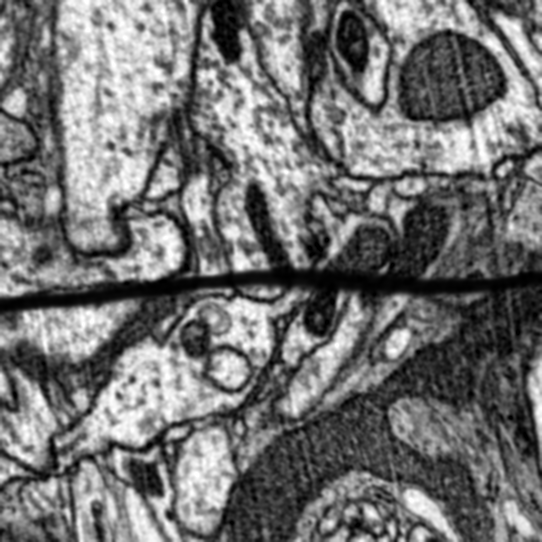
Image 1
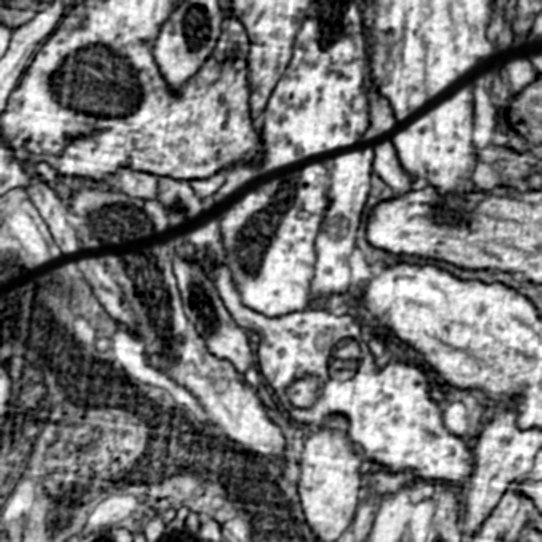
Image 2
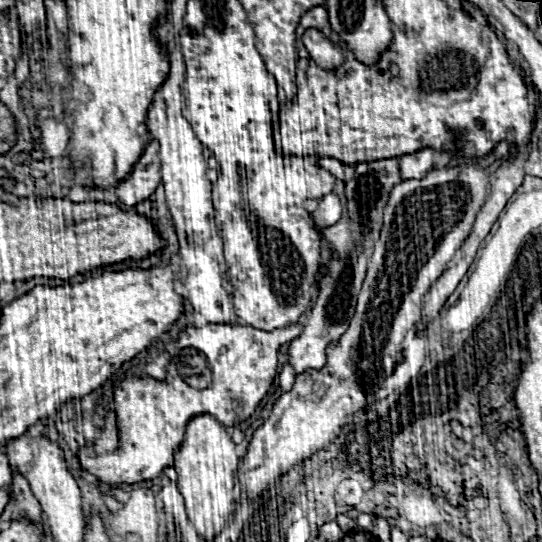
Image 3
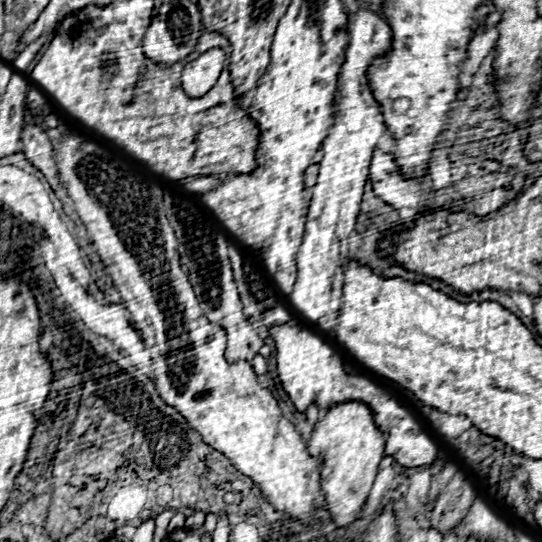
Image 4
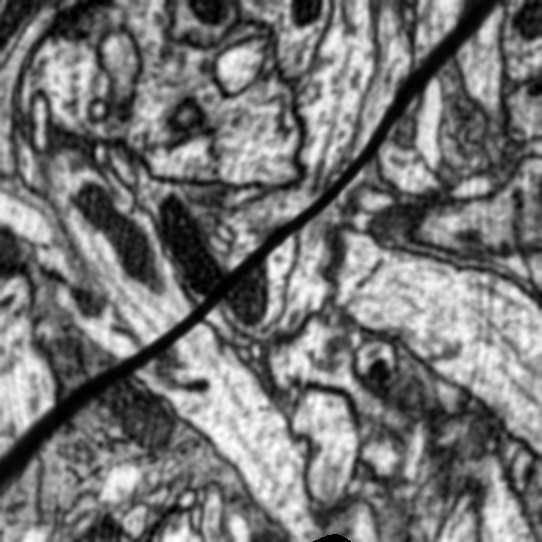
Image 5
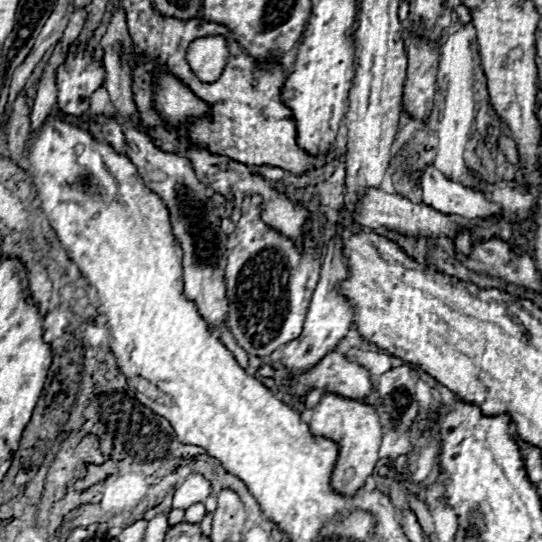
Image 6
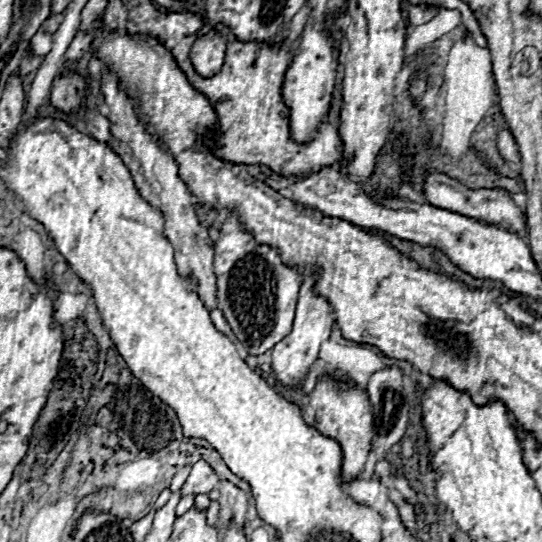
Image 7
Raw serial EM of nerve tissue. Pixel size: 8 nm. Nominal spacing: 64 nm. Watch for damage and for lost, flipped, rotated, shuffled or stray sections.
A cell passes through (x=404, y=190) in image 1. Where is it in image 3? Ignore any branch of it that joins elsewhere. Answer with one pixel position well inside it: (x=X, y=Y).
(x=415, y=166)

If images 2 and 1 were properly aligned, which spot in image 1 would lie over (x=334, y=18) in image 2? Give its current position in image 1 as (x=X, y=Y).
(x=222, y=23)

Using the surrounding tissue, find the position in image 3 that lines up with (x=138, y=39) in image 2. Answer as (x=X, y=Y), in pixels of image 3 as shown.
(x=408, y=28)

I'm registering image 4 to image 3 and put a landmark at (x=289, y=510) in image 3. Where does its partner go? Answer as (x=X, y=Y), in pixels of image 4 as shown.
(x=251, y=513)

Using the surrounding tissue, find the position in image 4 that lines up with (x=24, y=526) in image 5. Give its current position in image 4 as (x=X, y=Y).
(x=37, y=536)

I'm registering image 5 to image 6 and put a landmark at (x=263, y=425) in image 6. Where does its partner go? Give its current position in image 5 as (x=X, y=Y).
(x=253, y=411)

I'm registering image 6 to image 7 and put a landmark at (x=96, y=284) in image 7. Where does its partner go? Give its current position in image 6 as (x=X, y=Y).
(x=98, y=289)

